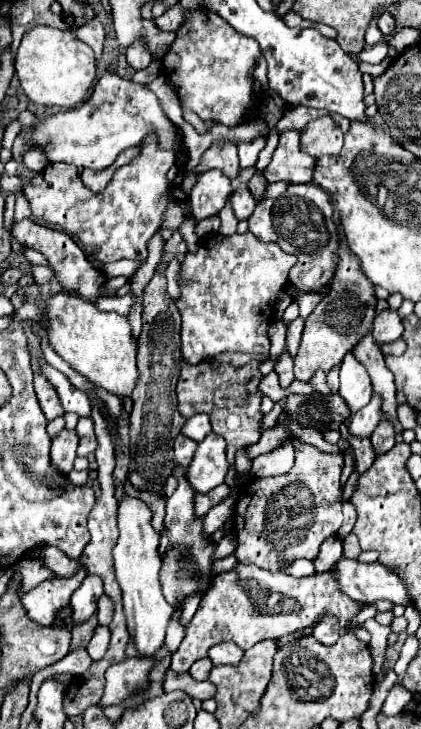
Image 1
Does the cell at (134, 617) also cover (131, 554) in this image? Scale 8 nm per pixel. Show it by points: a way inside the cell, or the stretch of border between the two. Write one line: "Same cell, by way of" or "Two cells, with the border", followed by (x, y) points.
Same cell, by way of (133, 587)

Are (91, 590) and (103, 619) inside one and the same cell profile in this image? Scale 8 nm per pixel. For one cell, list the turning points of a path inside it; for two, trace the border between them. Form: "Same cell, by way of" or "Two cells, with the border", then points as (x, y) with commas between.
Two cells, with the border (97, 612), (98, 599), (103, 594), (105, 594)

